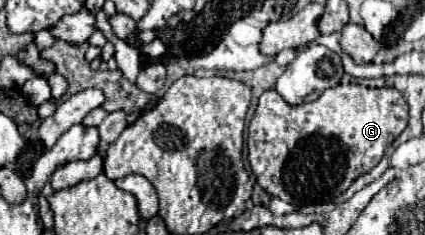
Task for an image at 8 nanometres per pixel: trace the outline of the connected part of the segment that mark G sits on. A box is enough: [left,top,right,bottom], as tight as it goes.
[248,84,408,206]

